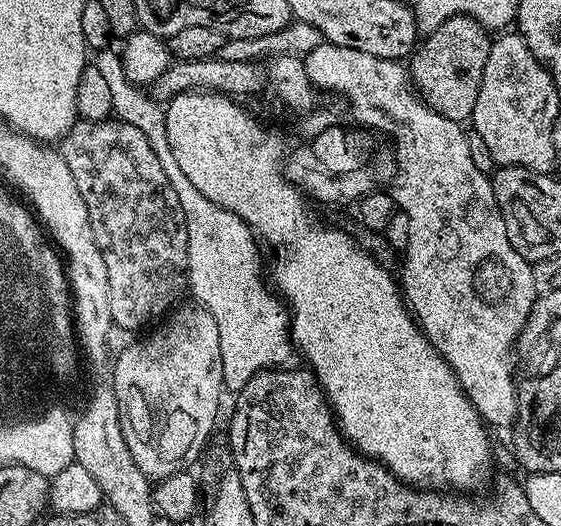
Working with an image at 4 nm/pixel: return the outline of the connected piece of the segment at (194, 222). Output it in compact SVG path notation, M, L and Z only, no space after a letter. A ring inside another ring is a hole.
M111 47L96 52L91 65L100 70L111 90L114 116L149 137L161 169L165 169L165 177L169 177L177 201L181 201L187 226L187 286L190 294L195 294L194 302L213 313L213 321L217 321L223 385L228 392L238 393L259 371L278 368L293 355L289 342L289 311L282 298L265 282L265 259L263 263L259 256L257 236L237 213L209 201L209 197L185 177L169 146L164 106L146 90L129 82L120 52Z

